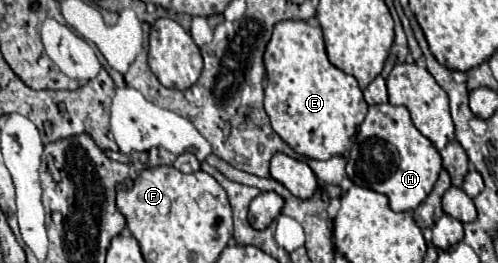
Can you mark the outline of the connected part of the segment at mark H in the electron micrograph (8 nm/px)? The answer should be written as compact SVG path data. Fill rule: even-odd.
M390 103L372 105L366 113L364 123L356 135L356 151L360 163L348 163L346 173L360 185L374 189L390 199L394 211L416 209L426 195L432 191L438 173L442 169L442 159L436 147L414 127L406 107L394 107Z

